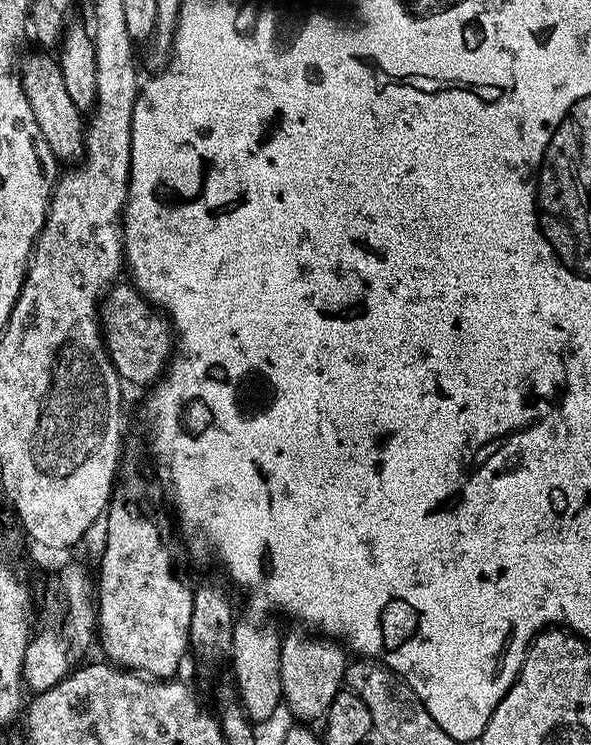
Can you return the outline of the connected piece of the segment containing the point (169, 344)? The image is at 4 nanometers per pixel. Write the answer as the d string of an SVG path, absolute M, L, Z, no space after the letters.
M117 283L105 295L100 305L100 327L104 333L104 348L110 362L125 385L152 386L163 377L174 351L172 325L163 311L149 304L131 283Z

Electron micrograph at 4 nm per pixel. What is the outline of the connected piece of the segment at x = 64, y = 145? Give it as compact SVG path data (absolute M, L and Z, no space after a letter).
M36 50L33 56L23 57L22 75L24 89L30 98L30 108L34 110L34 122L46 138L46 146L51 155L56 155L64 166L72 166L84 159L85 117L74 106L70 93L66 91L66 78L62 78L59 59L44 50Z

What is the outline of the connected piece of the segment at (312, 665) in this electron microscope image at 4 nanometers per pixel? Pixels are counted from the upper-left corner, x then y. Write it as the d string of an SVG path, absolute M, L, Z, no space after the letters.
M292 632L283 637L281 646L282 704L288 707L292 717L300 722L316 719L319 721L327 716L330 702L334 702L344 684L345 649L335 639L312 636Z

